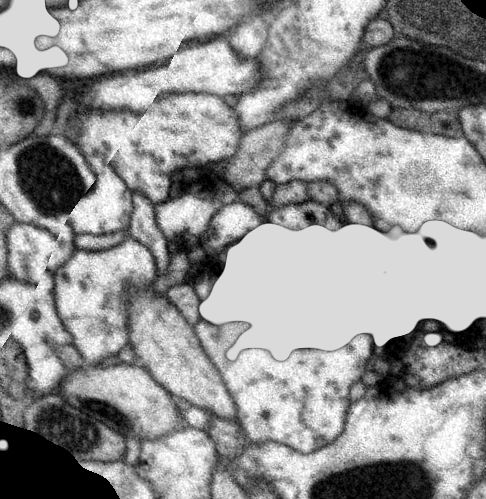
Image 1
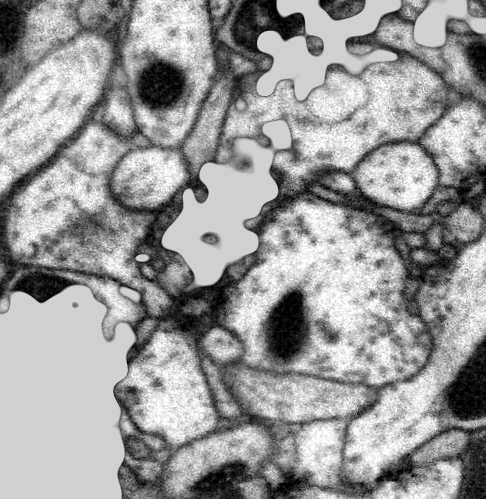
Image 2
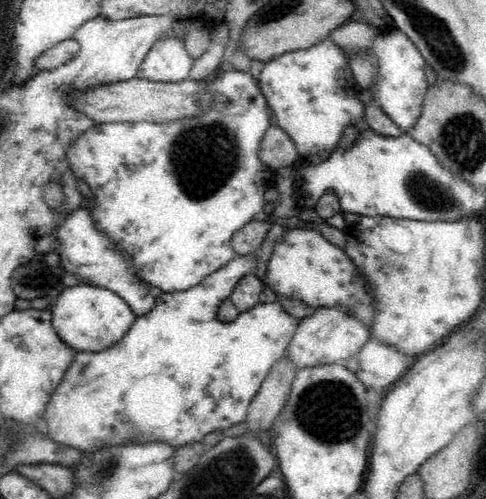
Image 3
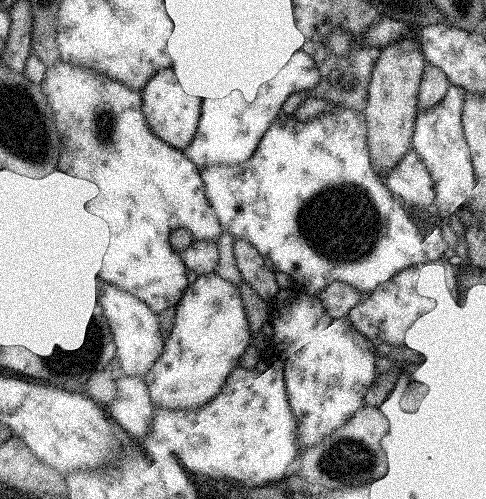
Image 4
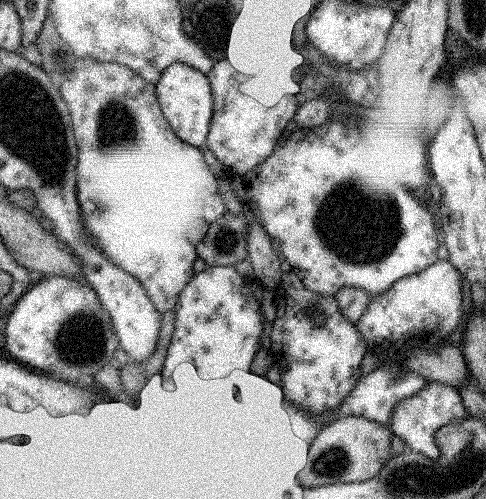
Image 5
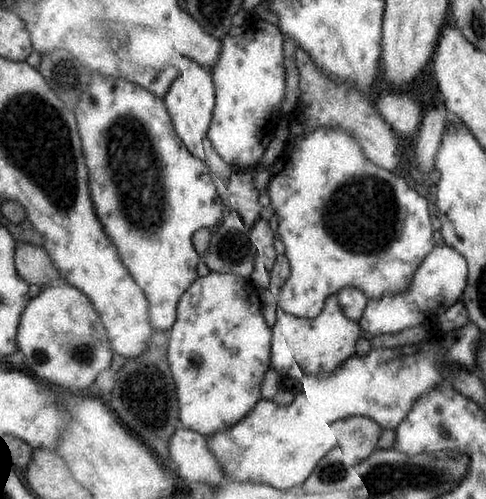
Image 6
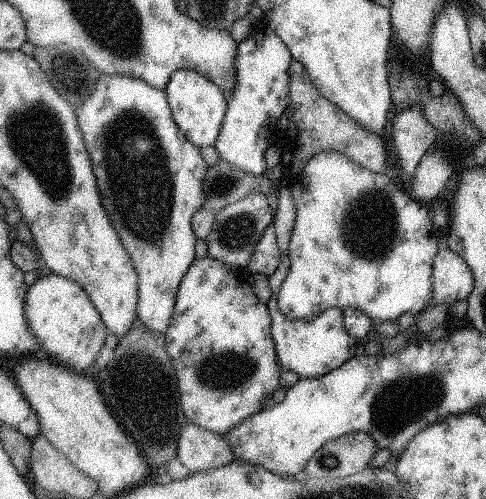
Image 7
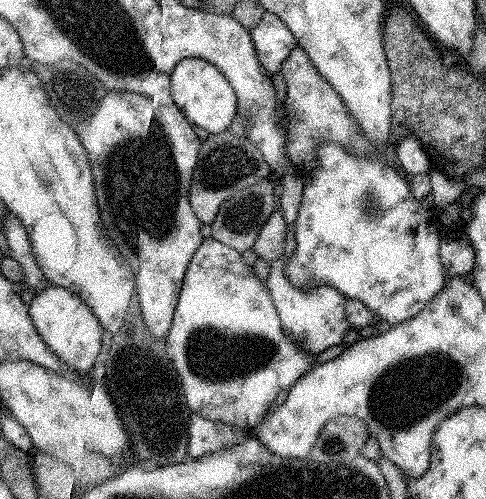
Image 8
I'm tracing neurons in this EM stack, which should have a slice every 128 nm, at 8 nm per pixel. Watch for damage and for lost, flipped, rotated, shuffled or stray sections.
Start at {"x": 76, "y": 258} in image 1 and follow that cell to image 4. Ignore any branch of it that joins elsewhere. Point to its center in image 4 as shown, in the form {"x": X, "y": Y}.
{"x": 420, "y": 306}

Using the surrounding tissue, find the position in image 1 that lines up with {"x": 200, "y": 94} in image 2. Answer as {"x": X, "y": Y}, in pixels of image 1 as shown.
{"x": 310, "y": 93}

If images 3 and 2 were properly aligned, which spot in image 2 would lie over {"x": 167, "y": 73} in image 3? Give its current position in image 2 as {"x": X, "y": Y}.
{"x": 317, "y": 427}

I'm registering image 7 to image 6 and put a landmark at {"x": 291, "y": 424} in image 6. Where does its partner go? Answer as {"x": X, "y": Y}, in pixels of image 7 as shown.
{"x": 287, "y": 413}

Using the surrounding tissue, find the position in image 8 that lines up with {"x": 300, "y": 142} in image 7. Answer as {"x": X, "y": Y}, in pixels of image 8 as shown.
{"x": 302, "y": 128}

